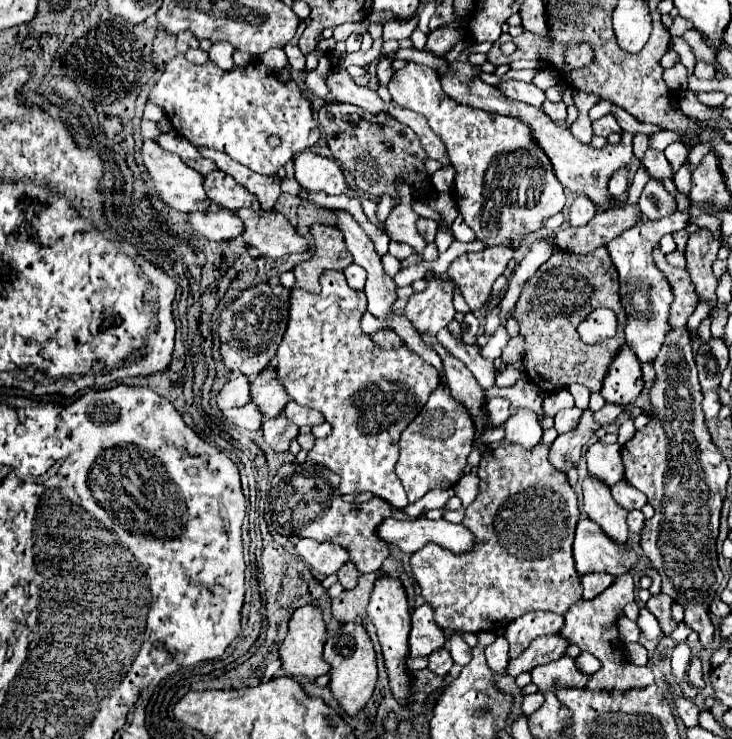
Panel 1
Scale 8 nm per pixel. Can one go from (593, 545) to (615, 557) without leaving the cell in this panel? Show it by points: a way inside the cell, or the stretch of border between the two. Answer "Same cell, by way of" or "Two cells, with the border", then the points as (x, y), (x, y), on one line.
Same cell, by way of (614, 554)

